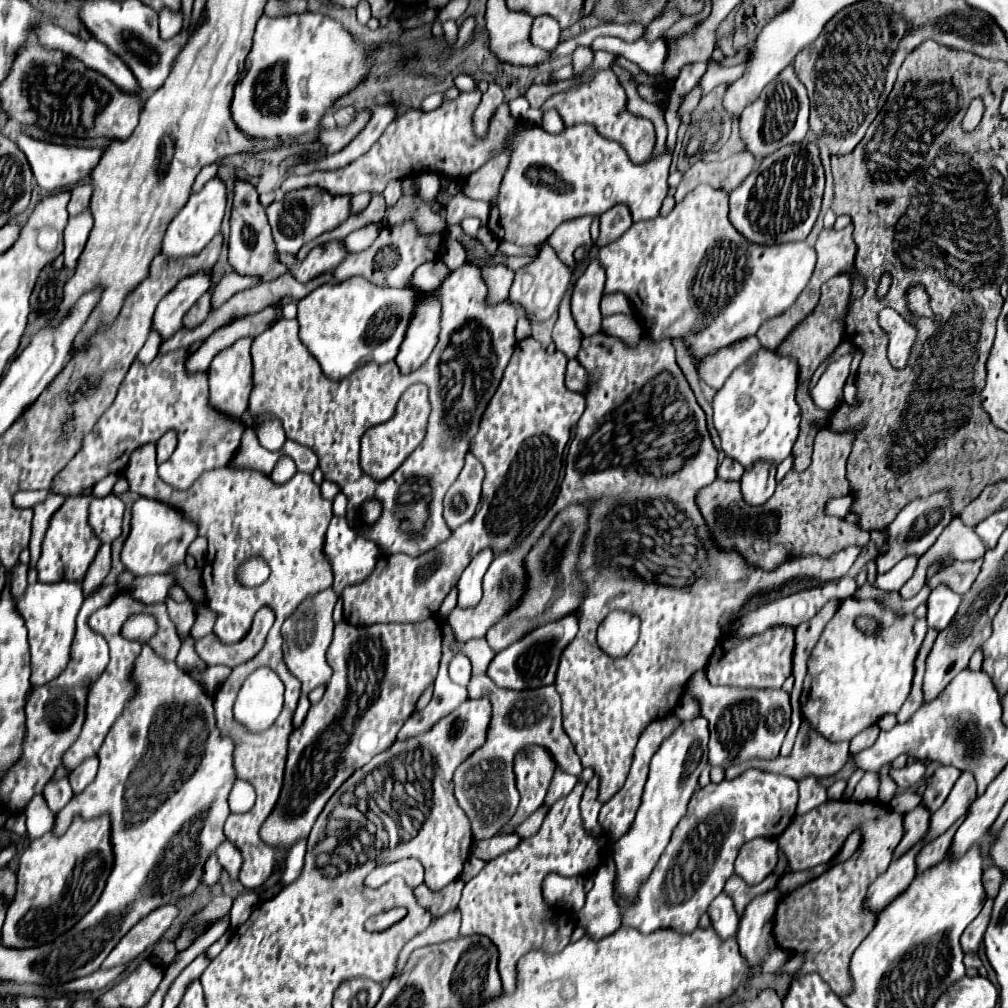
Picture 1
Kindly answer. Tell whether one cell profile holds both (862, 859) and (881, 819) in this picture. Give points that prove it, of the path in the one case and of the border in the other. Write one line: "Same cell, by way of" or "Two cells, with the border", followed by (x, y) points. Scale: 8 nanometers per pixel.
Same cell, by way of (881, 841)

